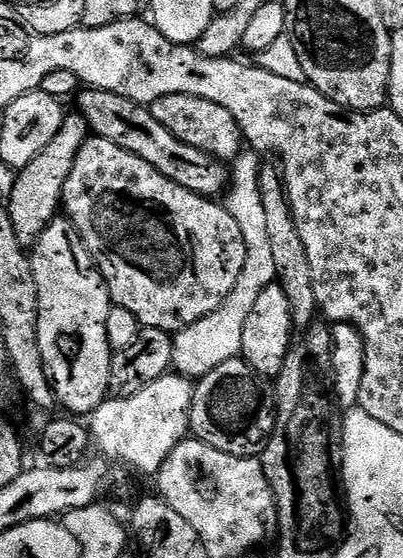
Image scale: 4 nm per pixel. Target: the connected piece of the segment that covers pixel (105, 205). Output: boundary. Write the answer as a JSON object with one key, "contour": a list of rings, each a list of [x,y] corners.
{"contour":[[[89,137],[85,141],[85,145],[81,145],[81,149],[73,161],[73,171],[69,173],[69,181],[65,181],[61,207],[66,218],[70,219],[71,224],[77,229],[85,249],[91,254],[95,268],[102,273],[103,284],[111,294],[112,304],[121,309],[129,309],[129,313],[133,313],[133,317],[137,317],[140,328],[152,327],[174,333],[201,321],[201,317],[217,310],[225,301],[225,297],[229,297],[233,285],[237,285],[237,277],[241,277],[241,269],[245,269],[247,250],[245,249],[245,237],[241,237],[241,225],[237,225],[233,213],[229,213],[222,202],[215,202],[219,201],[175,184],[167,177],[162,176],[157,169],[153,169],[153,166],[143,161],[141,157],[127,152],[113,141]]]}

